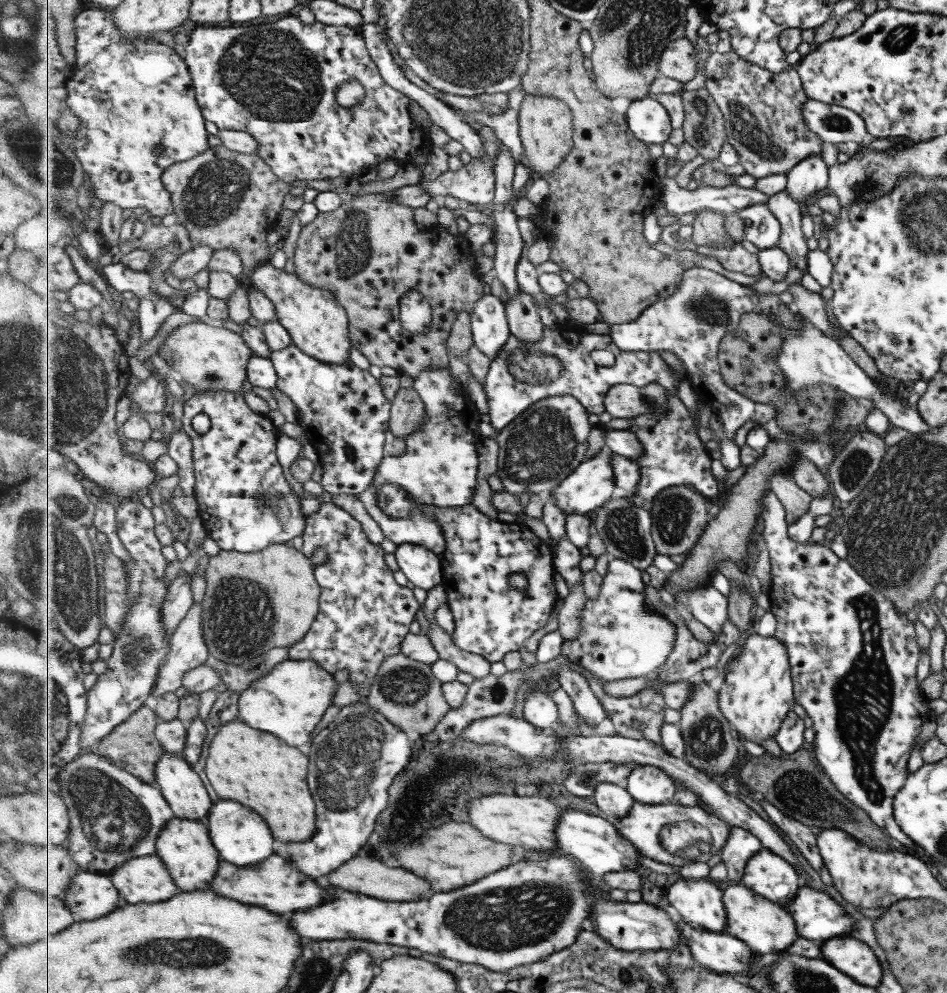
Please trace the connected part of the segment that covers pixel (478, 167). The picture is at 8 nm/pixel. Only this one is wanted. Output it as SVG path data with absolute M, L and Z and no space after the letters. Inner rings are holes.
M483 126L478 131L483 140L484 157L475 157L470 163L464 164L462 168L453 173L442 175L437 180L422 180L423 185L436 200L441 201L444 196L451 195L460 198L465 204L490 206L496 198L496 158L500 154L501 142L495 137L495 130L489 126Z

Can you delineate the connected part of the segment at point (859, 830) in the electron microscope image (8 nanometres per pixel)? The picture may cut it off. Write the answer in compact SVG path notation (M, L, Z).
M805 750L793 754L785 754L783 759L774 758L767 753L764 756L753 756L740 768L740 778L756 792L758 797L764 797L771 804L782 810L787 816L805 823L815 831L834 828L843 829L851 833L858 841L878 851L897 851L900 849L894 844L888 834L885 834L858 806L851 804L823 774L821 765Z

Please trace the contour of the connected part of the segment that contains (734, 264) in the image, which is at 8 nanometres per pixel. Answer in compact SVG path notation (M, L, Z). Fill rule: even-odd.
M735 243L732 249L717 249L714 257L727 271L738 272L757 279L761 276L762 266L758 253L747 252L741 243Z

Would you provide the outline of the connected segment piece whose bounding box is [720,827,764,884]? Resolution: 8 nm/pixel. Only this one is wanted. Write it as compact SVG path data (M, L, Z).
M733 827L721 850L721 862L728 868L728 883L741 884L748 860L764 849L761 839L741 827Z

